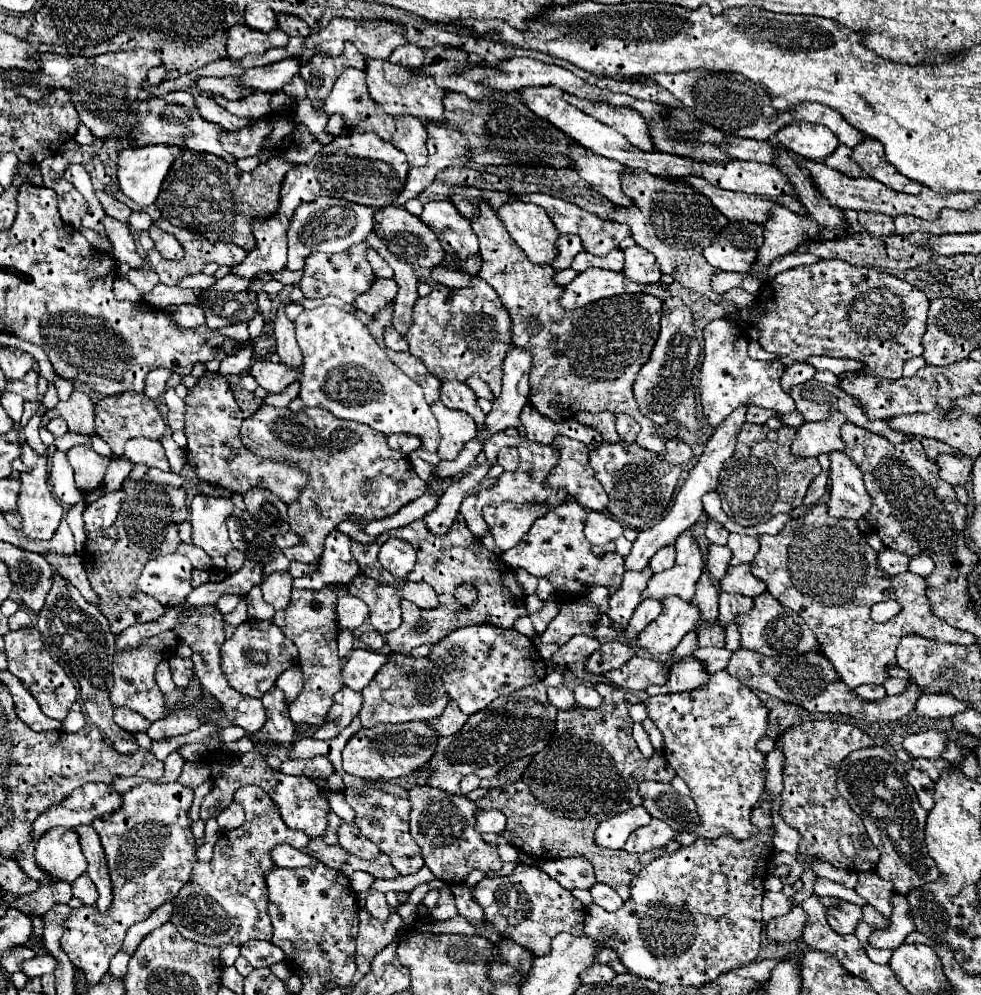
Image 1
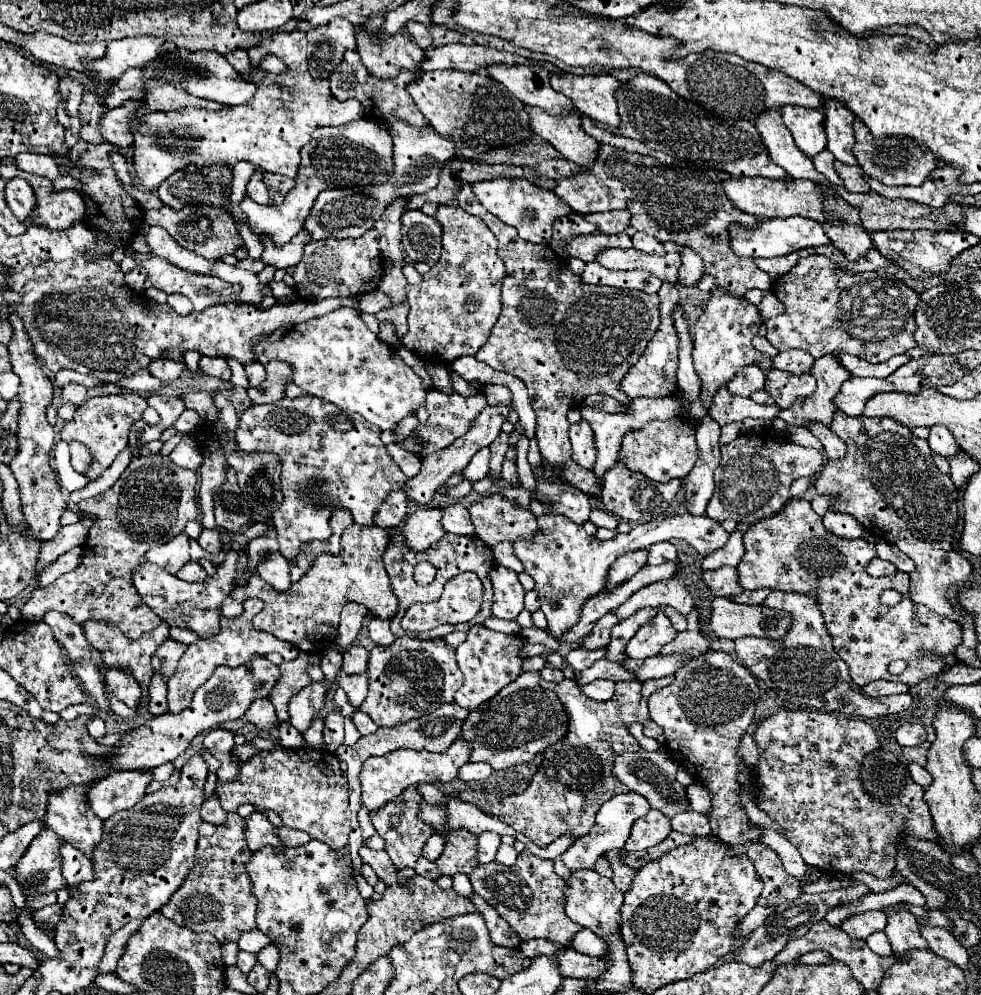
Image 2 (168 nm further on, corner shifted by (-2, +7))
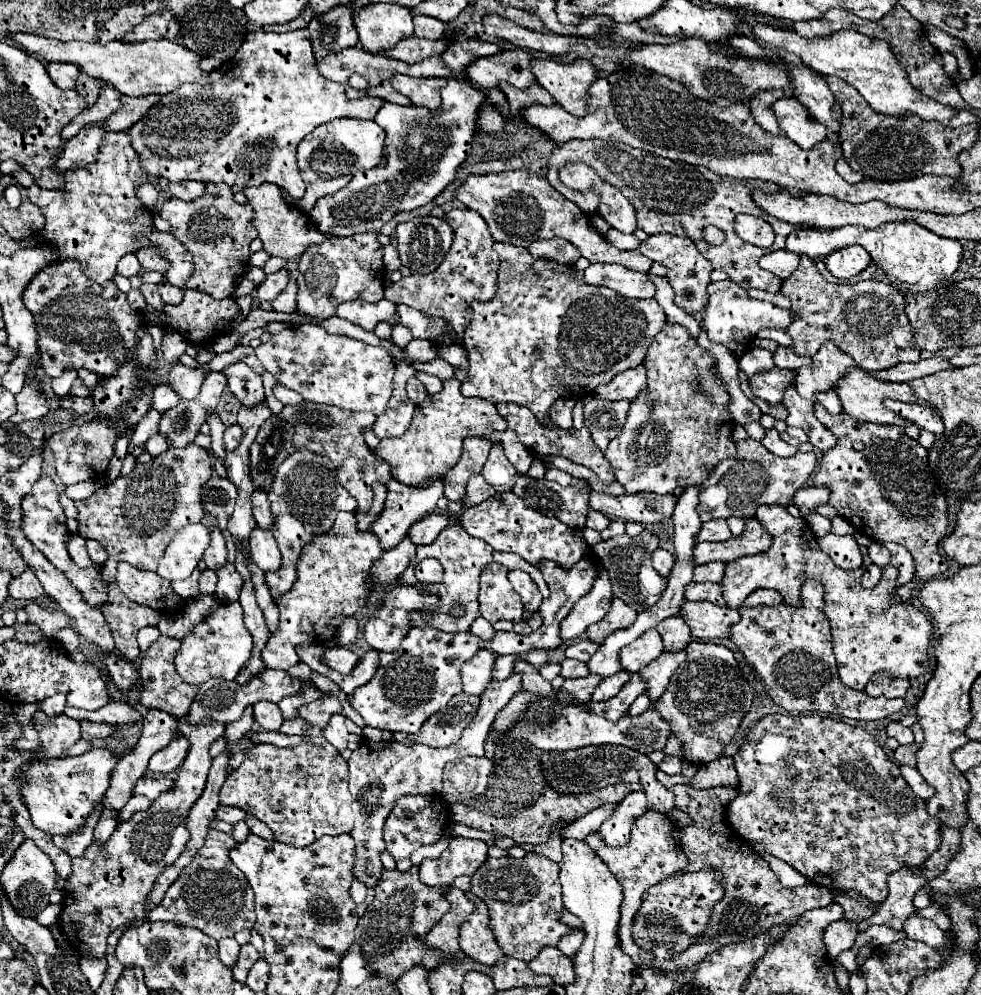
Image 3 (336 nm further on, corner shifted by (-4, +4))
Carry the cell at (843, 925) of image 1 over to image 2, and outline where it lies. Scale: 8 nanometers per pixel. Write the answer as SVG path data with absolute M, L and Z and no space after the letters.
M866 912L852 916L842 922L842 930L856 940L866 940L870 934L880 932L886 928L886 914L884 912Z

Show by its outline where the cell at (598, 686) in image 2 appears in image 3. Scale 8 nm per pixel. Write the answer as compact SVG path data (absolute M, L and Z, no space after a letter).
M620 671L612 677L606 677L592 693L592 701L606 701L606 699L612 699L614 695L618 695L620 687L624 685L624 681L628 681L628 673L626 671Z

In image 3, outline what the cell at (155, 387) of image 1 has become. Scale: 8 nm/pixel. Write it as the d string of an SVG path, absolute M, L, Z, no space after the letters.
M164 333L162 357L166 363L178 363L180 355L186 351L186 341L176 333Z

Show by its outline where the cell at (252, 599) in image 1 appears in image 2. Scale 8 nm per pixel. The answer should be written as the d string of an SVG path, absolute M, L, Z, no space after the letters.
M248 598L244 602L244 612L236 618L226 618L222 616L220 620L220 630L216 636L212 636L210 640L196 640L194 644L188 646L188 650L182 654L180 662L178 662L178 668L174 672L174 676L168 680L168 710L178 714L182 712L184 708L188 708L190 700L192 700L192 694L198 686L202 686L214 672L216 666L230 666L230 668L236 668L236 666L242 666L246 662L252 660L254 654L260 654L260 656L266 656L270 652L278 652L284 656L284 660L294 660L298 656L298 648L294 648L292 644L286 644L282 640L276 640L274 636L266 634L266 632L260 632L252 626L252 618L262 610L264 602L260 598Z

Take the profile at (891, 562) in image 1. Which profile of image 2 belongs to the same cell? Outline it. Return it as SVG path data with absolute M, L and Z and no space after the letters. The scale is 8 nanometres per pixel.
M874 558L874 560L870 560L870 562L866 564L866 572L868 572L870 576L874 576L874 578L880 578L880 576L890 576L890 574L894 574L894 572L896 572L896 566L892 566L890 562L884 562L884 560L880 560L880 558Z

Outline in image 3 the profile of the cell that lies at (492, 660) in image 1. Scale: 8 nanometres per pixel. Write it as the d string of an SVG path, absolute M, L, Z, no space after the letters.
M480 649L472 659L468 659L462 665L460 673L462 673L462 683L464 683L466 693L484 695L488 685L494 681L492 673L494 673L496 659L498 659L498 655L494 651Z

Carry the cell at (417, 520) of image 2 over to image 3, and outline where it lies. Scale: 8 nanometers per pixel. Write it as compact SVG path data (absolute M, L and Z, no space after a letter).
M406 535L394 549L384 551L380 563L372 567L372 575L376 575L376 585L388 585L390 581L396 581L398 575L416 557L416 549L418 545L414 545L412 539Z

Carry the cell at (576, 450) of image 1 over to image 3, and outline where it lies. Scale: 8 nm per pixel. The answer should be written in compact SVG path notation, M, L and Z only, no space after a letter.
M494 243L500 255L498 291L490 303L474 303L472 323L464 331L470 371L462 383L466 397L482 397L492 403L518 403L528 407L536 419L554 429L550 409L556 399L582 399L598 385L610 383L618 373L638 367L652 339L664 329L666 313L656 299L630 299L606 287L594 287L582 281L582 271L574 265L560 265L552 259L538 259L526 247L512 243Z

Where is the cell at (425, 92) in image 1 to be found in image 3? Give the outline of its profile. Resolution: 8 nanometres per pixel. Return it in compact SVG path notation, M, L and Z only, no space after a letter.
M376 3L360 9L358 13L354 13L354 25L360 37L362 49L372 55L382 55L384 51L394 49L402 39L408 39L414 35L414 23L412 23L410 11L394 3Z

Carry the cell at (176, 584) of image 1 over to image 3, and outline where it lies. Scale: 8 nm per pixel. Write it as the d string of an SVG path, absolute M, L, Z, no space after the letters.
M202 523L182 527L168 543L158 565L158 573L168 581L186 579L196 569L196 563L202 559L208 543L208 527Z

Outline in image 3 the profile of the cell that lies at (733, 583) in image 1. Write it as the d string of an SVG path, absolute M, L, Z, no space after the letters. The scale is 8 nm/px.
M692 581L686 587L686 599L688 601L710 601L716 605L726 605L720 583L696 583L696 581Z

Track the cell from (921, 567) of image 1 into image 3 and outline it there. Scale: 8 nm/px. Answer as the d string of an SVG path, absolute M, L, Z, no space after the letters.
M874 541L868 549L870 549L870 559L872 559L872 563L876 563L876 565L882 567L882 569L890 565L890 559L892 559L892 557L890 557L890 551L888 551L886 547L882 547L880 543Z

